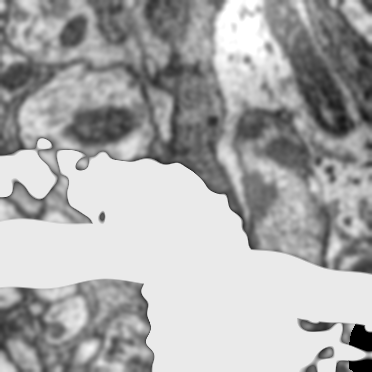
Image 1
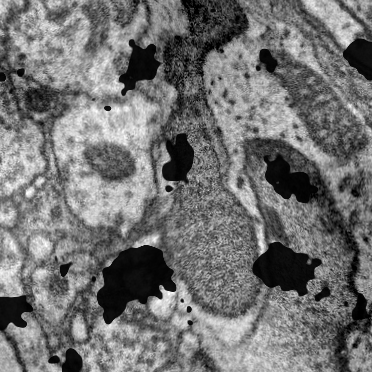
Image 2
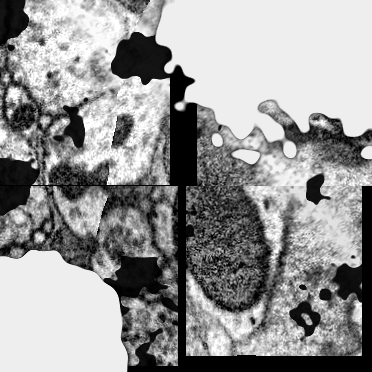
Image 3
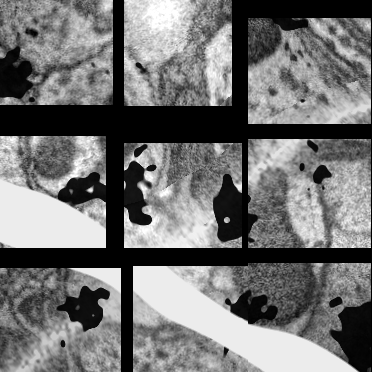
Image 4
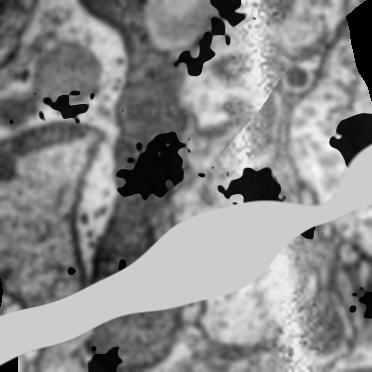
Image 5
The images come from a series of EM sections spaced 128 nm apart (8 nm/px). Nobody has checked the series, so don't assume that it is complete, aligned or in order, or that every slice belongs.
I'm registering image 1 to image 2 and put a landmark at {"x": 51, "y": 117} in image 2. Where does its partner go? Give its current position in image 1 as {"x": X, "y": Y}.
{"x": 28, "y": 90}

